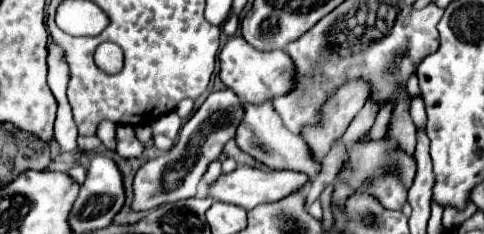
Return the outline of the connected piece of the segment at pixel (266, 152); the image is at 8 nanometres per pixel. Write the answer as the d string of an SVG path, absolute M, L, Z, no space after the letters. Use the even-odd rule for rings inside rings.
M264 103L260 107L246 105L246 117L236 131L236 143L244 153L252 155L260 163L268 165L270 169L292 169L292 171L302 171L308 175L312 175L316 171L316 163L312 161L312 155L310 155L304 139L300 135L290 133L282 125L278 113L274 111L274 107L270 103Z

